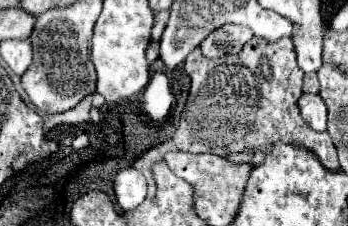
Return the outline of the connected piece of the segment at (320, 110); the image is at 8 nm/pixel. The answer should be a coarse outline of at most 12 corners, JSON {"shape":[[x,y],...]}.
{"shape":[[303,93],[297,105],[315,131],[327,129],[327,107],[319,95]]}

